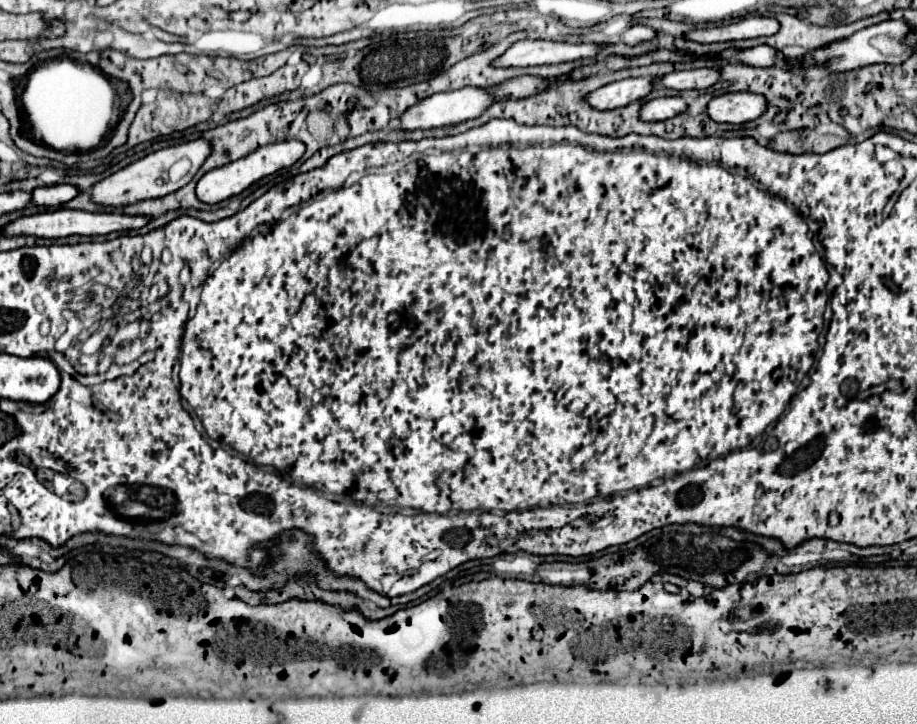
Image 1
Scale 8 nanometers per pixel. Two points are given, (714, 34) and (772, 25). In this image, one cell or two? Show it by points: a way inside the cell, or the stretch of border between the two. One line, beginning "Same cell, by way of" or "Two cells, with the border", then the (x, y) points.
Same cell, by way of (743, 28)

